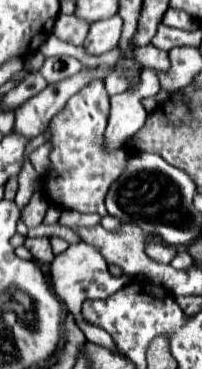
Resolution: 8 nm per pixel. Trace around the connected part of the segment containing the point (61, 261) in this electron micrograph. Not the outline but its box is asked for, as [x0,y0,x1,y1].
[50,242,128,320]

